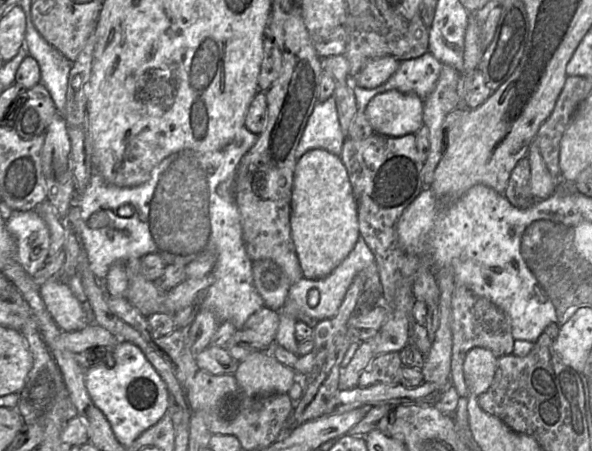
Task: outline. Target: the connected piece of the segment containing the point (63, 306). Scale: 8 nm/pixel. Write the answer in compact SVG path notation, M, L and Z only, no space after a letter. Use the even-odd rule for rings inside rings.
M59 280L47 281L39 287L39 294L57 327L62 332L77 331L91 322L90 311L85 311L72 293L68 284Z

